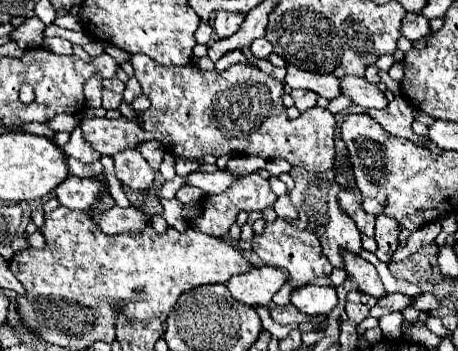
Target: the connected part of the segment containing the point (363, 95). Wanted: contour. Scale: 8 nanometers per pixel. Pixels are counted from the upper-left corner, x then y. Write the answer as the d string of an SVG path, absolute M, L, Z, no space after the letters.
M344 77L342 79L342 93L348 95L356 105L370 109L386 109L388 107L388 99L384 95L384 91L380 91L378 85L366 81L364 77Z

